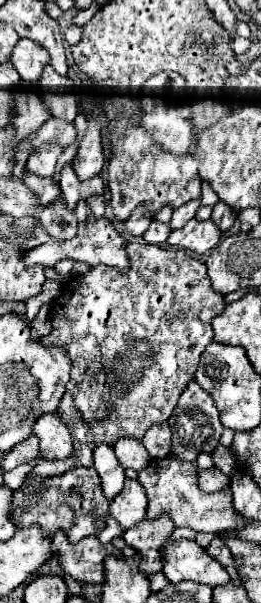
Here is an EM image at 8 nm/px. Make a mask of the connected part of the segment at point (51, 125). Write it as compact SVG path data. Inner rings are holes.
M51 118L35 136L29 136L25 140L29 140L35 150L45 142L61 142L61 146L67 148L69 144L75 142L75 138L77 138L77 128L73 122L67 122L63 118Z

